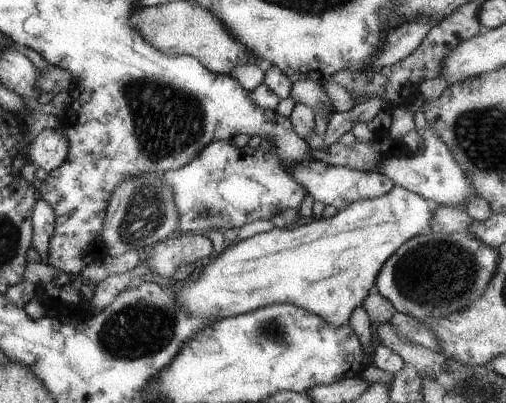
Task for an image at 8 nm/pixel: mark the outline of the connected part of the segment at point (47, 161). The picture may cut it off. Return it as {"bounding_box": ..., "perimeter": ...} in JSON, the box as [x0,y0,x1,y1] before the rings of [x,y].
{"bounding_box":[30,129,69,172],"perimeter":[[[43,129],[30,142],[30,162],[51,172],[67,160],[68,148],[69,141],[62,129]]]}

